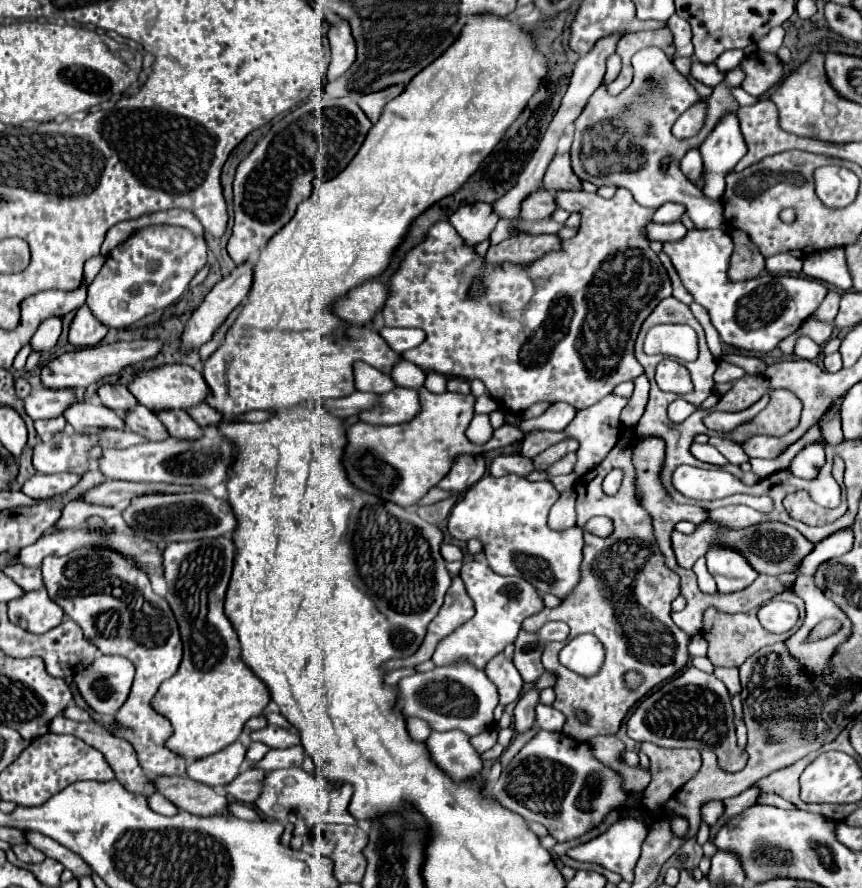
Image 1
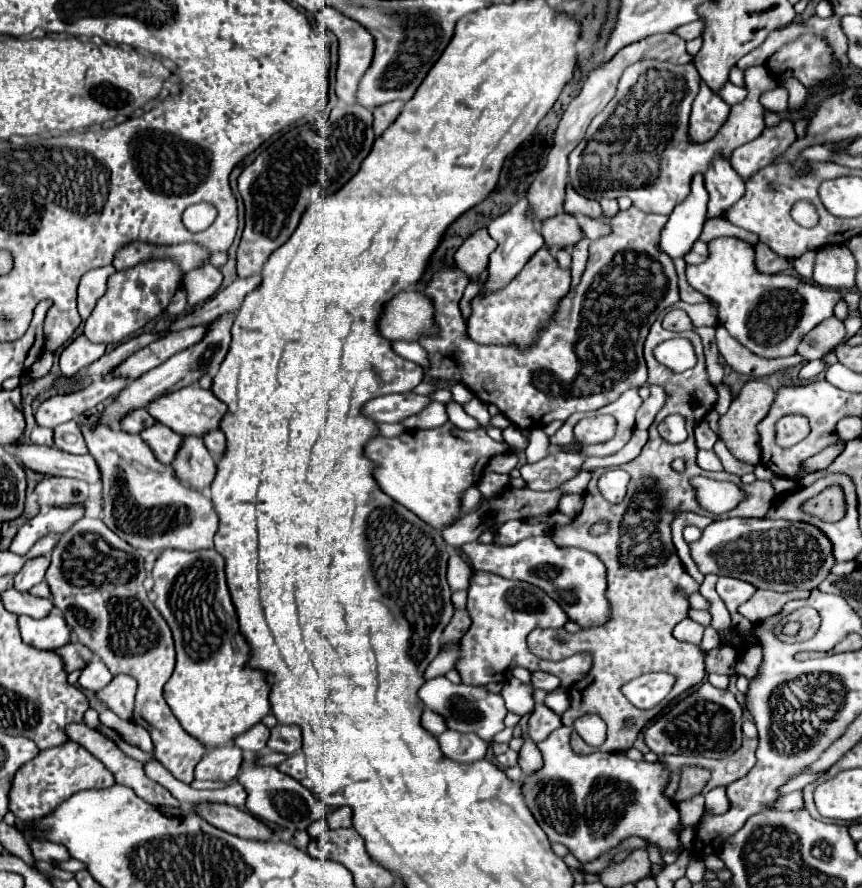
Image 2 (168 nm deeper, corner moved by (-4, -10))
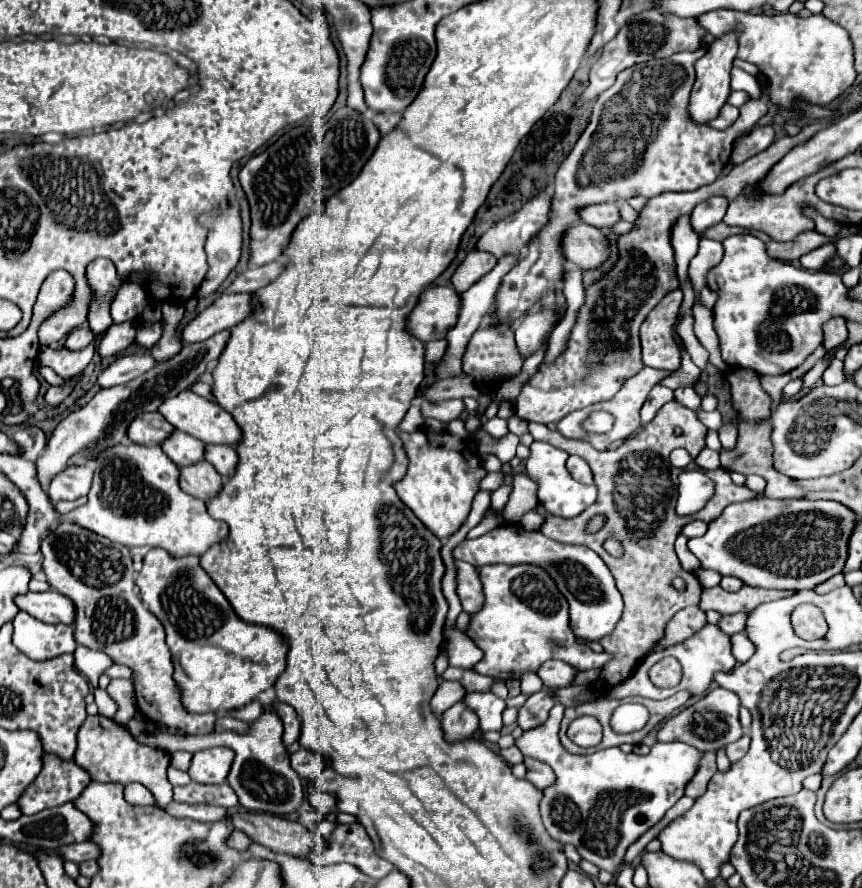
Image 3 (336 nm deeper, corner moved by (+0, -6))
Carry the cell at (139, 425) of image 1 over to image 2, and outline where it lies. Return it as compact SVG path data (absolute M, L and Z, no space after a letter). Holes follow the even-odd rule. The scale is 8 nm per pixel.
M156 423L156 427L148 427L148 431L144 431L144 435L140 435L148 447L154 451L154 455L162 461L162 463L172 463L184 437L174 433L172 429Z

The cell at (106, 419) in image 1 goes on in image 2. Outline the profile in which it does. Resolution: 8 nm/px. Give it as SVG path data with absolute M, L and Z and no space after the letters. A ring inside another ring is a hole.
M82 427L82 433L84 433L84 439L86 439L86 445L88 445L88 453L96 459L96 463L98 463L98 469L100 469L100 479L102 479L102 513L104 513L104 525L110 529L110 531L114 531L116 535L120 535L126 543L130 543L132 547L136 547L136 549L146 549L146 551L164 551L164 549L184 549L184 551L198 551L198 549L212 549L214 547L214 535L216 535L216 531L218 531L218 517L216 517L216 513L212 511L212 501L210 499L206 499L200 491L192 491L192 489L188 489L188 487L184 487L176 477L174 477L174 473L170 471L170 467L168 465L164 465L164 463L160 463L156 457L154 457L154 453L152 453L152 449L142 441L142 437L140 435L128 435L128 433L124 433L122 429L112 429L112 427L96 427L96 431L92 431L90 427Z

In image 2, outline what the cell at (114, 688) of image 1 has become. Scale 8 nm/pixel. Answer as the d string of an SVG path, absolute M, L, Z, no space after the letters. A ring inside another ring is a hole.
M116 675L102 691L96 693L120 719L132 719L136 681L130 675Z

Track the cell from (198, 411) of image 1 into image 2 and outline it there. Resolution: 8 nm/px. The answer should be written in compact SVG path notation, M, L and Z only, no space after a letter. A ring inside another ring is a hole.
M212 431L212 435L204 437L204 445L208 447L208 451L214 457L214 461L218 461L226 451L226 437L224 437L222 431Z

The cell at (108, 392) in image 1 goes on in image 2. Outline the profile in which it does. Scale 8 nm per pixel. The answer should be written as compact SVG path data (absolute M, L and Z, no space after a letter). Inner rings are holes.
M140 409L140 411L132 411L132 415L126 415L124 423L120 423L120 427L126 433L138 435L142 429L146 429L146 427L150 427L154 423L156 423L156 419L152 419L152 415L146 409Z

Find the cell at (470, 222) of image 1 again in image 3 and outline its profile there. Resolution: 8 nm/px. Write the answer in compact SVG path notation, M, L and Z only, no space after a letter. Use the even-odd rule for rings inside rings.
M472 249L466 253L464 261L452 275L452 285L458 293L472 287L482 275L486 275L496 265L496 257L492 257L488 251Z

